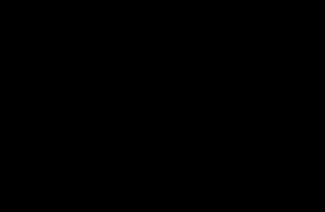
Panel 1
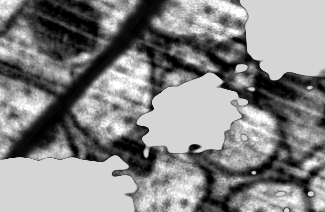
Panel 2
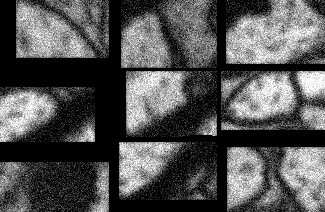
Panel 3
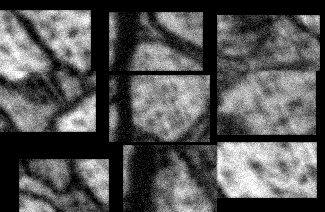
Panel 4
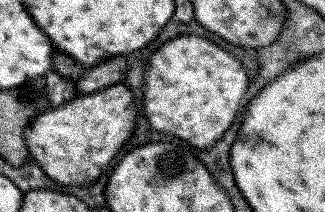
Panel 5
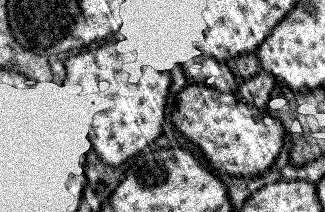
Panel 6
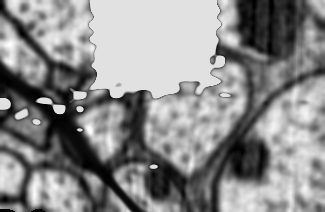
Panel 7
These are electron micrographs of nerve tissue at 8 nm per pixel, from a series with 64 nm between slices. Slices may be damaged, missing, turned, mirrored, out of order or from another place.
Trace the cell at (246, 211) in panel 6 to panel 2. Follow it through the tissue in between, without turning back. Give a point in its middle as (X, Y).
(270, 204)

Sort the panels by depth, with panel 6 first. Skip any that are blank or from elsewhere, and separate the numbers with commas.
6, 3, 7, 2, 4, 5

